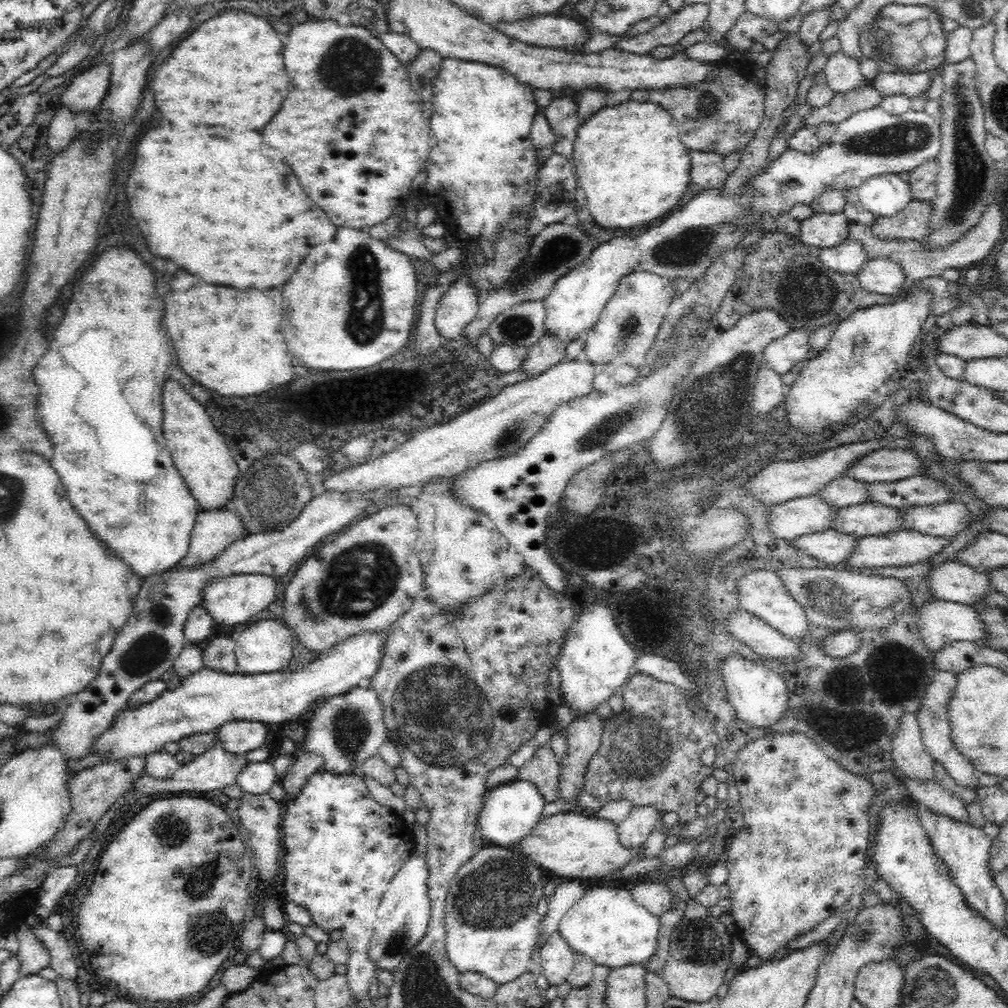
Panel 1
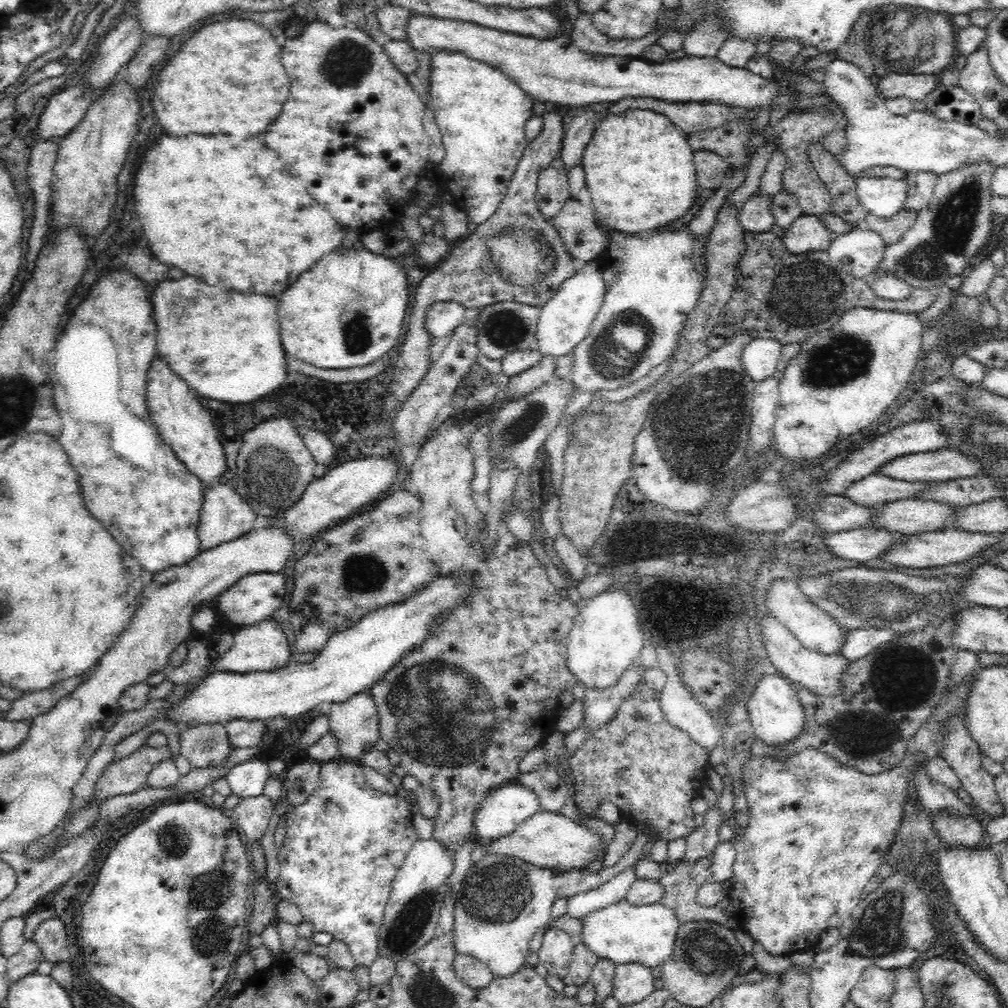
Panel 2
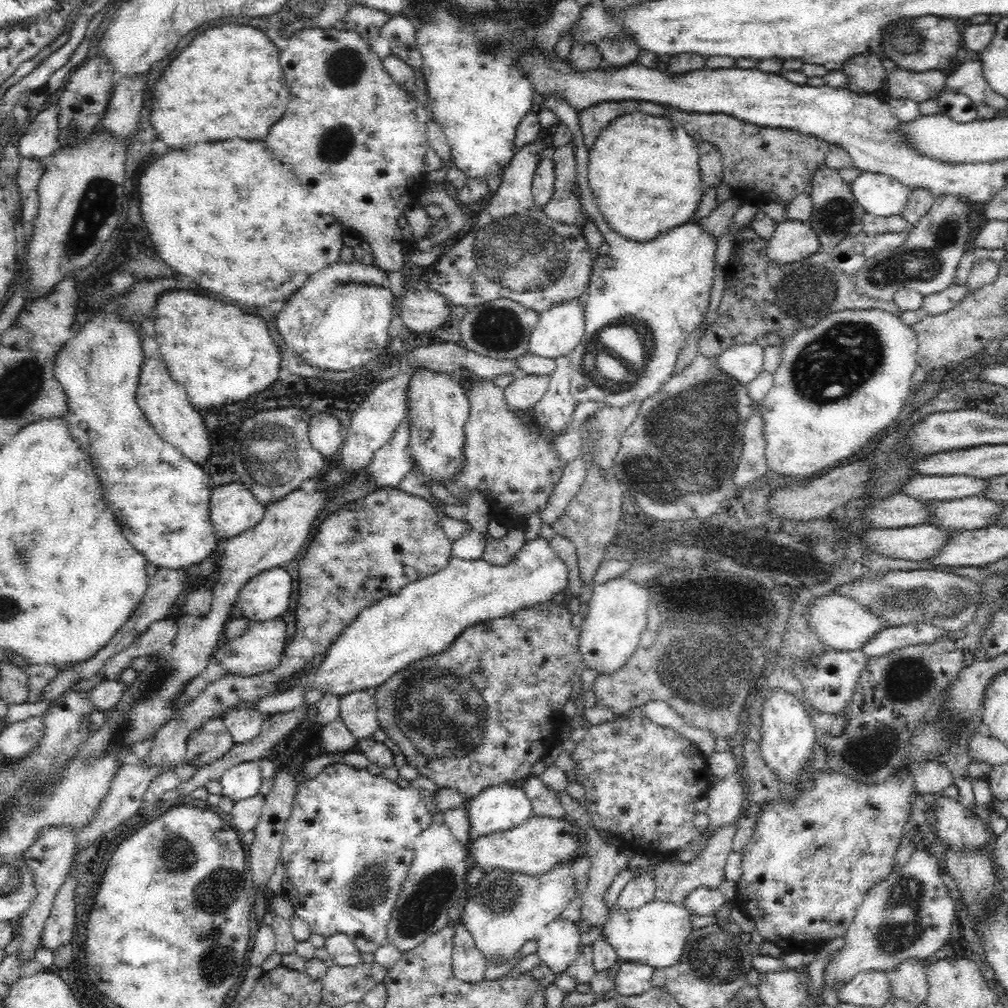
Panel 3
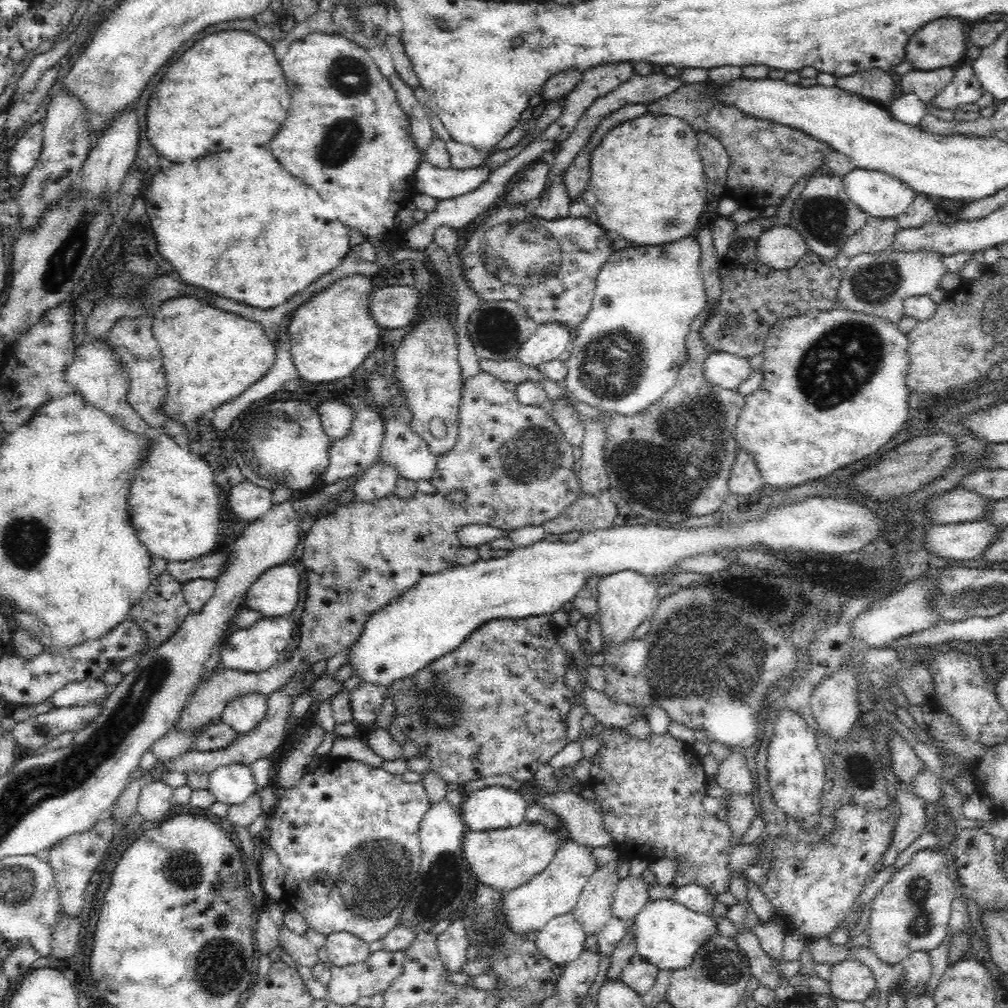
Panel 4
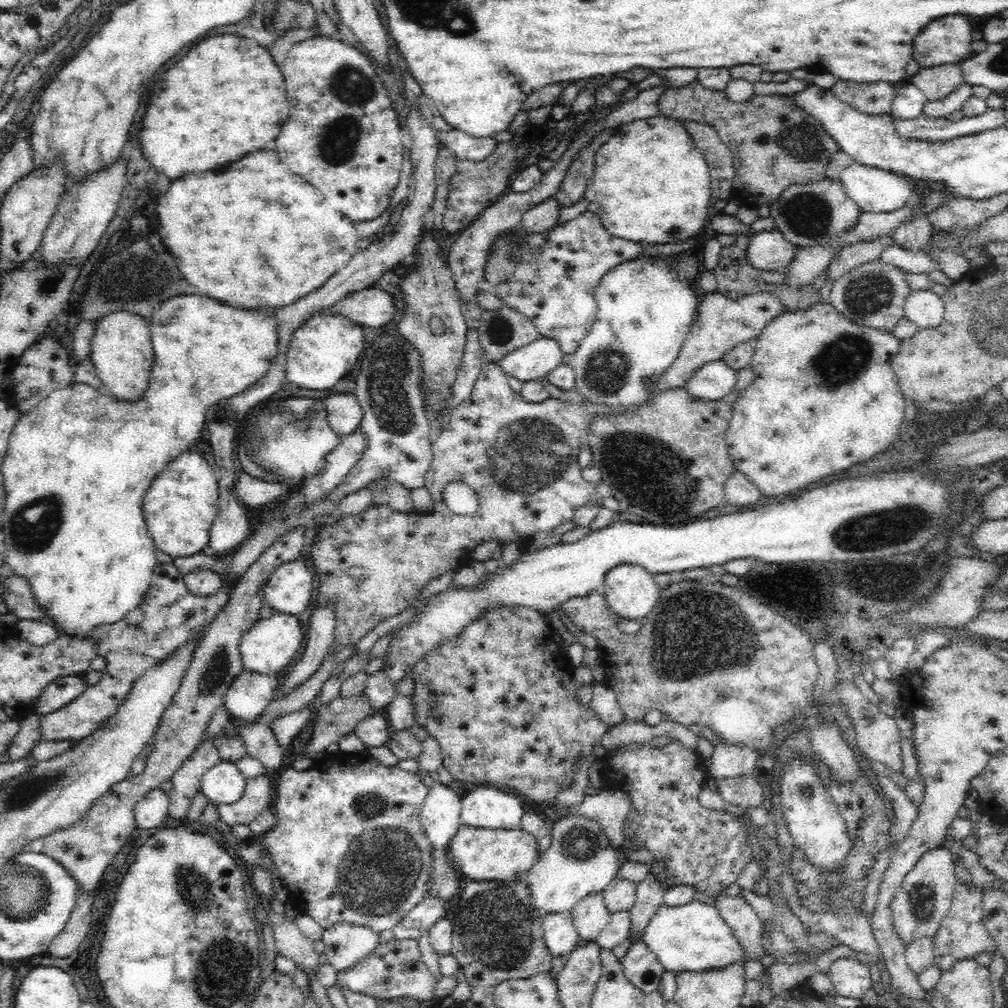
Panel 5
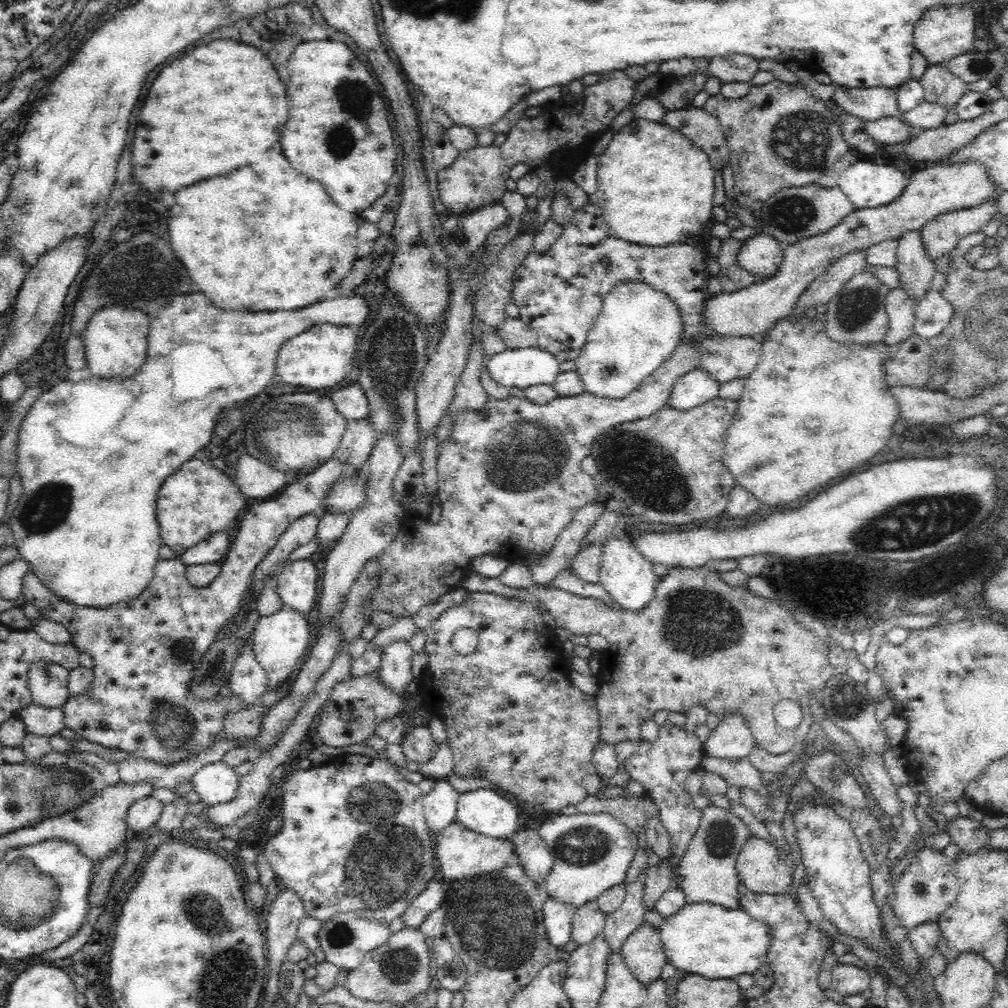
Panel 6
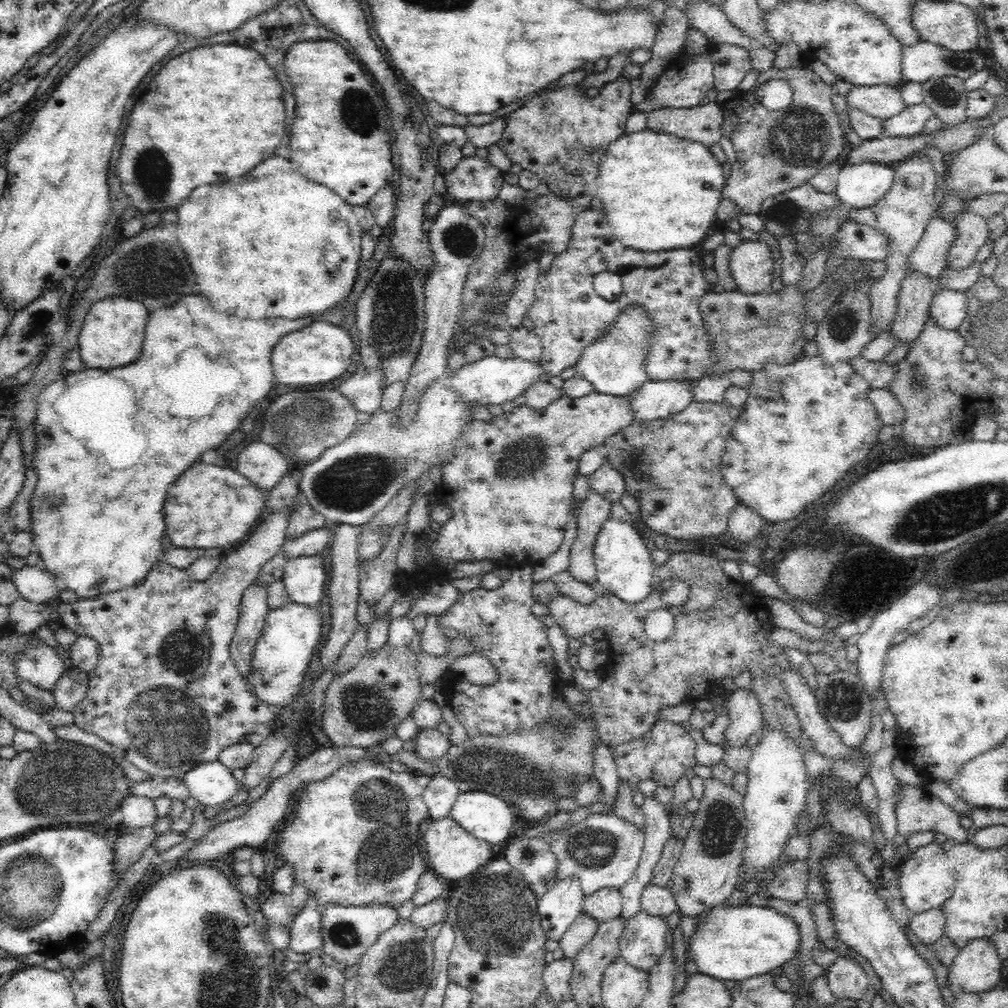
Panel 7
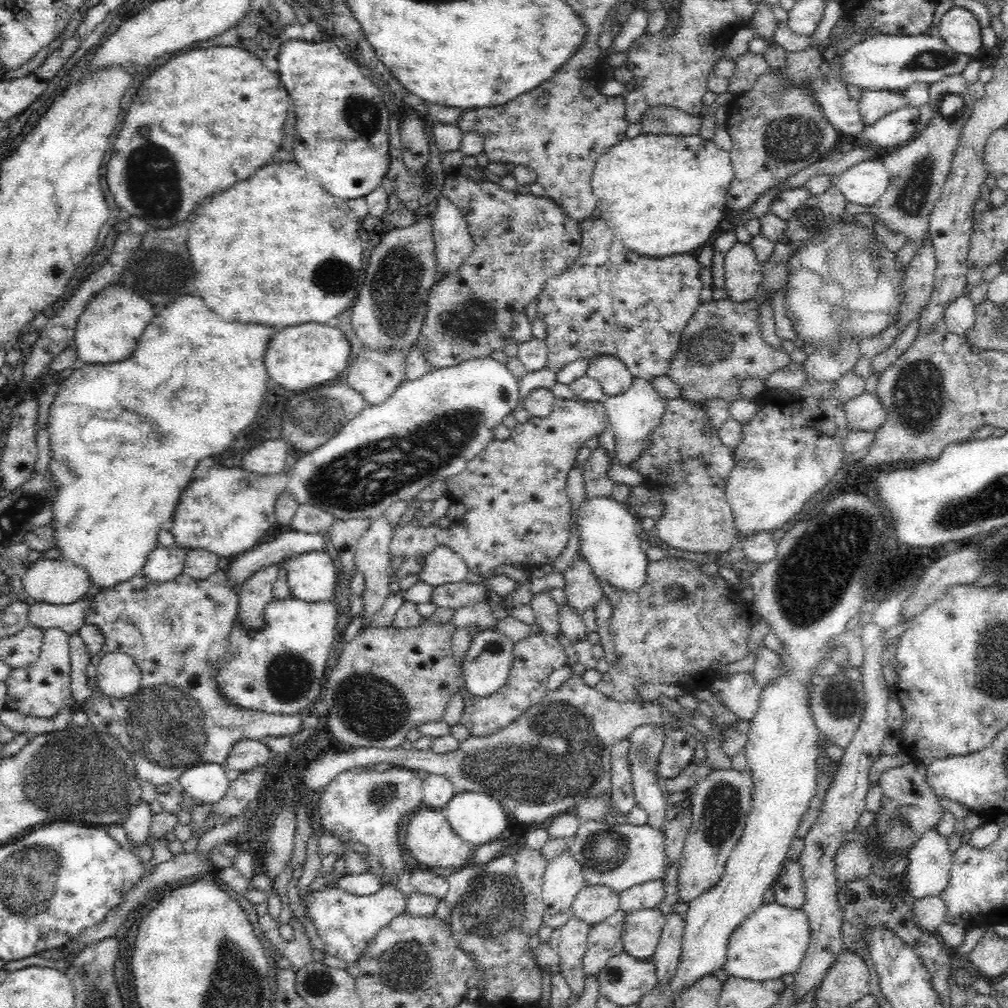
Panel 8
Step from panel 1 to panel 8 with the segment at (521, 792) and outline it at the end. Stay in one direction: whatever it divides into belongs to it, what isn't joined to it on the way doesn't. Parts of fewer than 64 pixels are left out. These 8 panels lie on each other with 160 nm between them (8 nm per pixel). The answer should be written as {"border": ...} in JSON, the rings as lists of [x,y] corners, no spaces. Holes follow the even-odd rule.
{"border":[[[461,792],[442,808],[453,831],[474,847],[496,841],[508,828],[508,815],[503,806],[481,792]]]}

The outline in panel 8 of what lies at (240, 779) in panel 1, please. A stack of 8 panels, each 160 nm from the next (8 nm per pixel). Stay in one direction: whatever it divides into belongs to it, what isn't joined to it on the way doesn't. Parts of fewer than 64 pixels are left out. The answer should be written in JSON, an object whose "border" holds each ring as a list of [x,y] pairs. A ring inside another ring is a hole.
{"border":[[[208,763],[185,770],[179,778],[183,794],[203,804],[217,803],[228,792],[229,784],[224,766]]]}

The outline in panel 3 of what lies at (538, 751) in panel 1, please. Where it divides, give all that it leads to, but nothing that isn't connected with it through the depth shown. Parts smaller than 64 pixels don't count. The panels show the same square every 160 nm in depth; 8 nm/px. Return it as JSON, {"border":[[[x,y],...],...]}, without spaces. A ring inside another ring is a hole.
{"border":[[[640,706],[618,715],[612,721],[594,724],[588,728],[584,739],[576,744],[570,753],[574,763],[574,782],[584,787],[586,815],[592,828],[610,831],[622,841],[622,849],[629,848],[635,854],[667,855],[687,843],[702,838],[702,832],[694,827],[694,802],[706,796],[710,785],[711,772],[706,758],[690,740],[674,729],[654,724]],[[541,774],[530,776],[528,780],[518,783],[518,785],[525,790],[527,797],[530,799],[534,815],[556,819],[567,818],[556,791],[544,784]]]}

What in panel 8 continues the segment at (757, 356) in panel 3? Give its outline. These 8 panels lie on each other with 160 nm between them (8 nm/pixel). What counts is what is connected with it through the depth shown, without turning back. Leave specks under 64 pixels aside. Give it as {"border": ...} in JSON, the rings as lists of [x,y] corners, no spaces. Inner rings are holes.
{"border":[[[633,377],[632,384],[626,392],[603,399],[603,407],[616,440],[616,457],[624,467],[631,466],[644,451],[647,451],[651,444],[651,433],[660,424],[669,400],[670,395],[658,392],[652,383],[643,377]]]}

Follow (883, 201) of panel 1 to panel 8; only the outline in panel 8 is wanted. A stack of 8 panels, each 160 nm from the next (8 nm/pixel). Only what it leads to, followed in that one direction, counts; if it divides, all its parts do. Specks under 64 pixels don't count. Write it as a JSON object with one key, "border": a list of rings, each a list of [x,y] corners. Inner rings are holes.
{"border":[[[882,159],[860,161],[836,176],[834,184],[848,203],[871,206],[888,188],[889,172]]]}

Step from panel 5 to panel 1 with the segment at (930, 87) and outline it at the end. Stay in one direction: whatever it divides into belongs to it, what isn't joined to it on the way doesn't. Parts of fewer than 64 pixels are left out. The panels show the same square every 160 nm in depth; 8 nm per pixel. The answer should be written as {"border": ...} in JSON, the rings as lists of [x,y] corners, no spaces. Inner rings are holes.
{"border":[[[932,70],[916,72],[914,74],[904,74],[902,72],[878,71],[871,80],[870,85],[876,88],[882,97],[900,94],[912,97],[923,96],[931,86]]]}

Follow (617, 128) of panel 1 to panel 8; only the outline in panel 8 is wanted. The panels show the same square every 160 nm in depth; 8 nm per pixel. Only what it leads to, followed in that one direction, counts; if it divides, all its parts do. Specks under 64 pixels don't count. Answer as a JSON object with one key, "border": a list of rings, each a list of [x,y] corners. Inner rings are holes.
{"border":[[[638,131],[634,136],[628,136],[626,139],[618,142],[618,144],[611,146],[603,155],[598,157],[591,176],[591,187],[596,197],[598,207],[601,209],[602,217],[608,227],[612,228],[616,238],[619,238],[626,248],[637,252],[640,256],[659,259],[660,256],[688,253],[690,250],[696,250],[698,246],[704,247],[707,244],[706,242],[712,238],[714,230],[726,221],[726,216],[724,216],[726,204],[724,204],[724,200],[726,199],[728,186],[730,186],[732,178],[734,178],[734,169],[732,169],[729,152],[725,152],[716,147],[714,141],[705,140],[700,135],[653,135]]]}

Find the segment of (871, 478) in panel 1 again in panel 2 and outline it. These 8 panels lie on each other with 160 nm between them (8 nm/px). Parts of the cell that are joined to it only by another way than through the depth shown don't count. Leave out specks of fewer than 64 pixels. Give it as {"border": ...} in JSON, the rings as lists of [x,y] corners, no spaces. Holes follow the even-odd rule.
{"border":[[[941,449],[894,458],[880,466],[874,474],[886,476],[891,480],[944,482],[975,477],[981,471],[982,462],[978,458],[967,458],[960,452]]]}

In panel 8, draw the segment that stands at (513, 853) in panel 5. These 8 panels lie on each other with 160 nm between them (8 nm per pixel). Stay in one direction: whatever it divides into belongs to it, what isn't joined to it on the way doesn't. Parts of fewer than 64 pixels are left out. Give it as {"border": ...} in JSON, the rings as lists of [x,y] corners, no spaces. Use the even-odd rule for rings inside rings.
{"border":[[[424,806],[424,810],[416,812],[410,820],[408,820],[408,830],[406,830],[406,850],[412,852],[412,856],[420,862],[426,864],[428,870],[439,868],[454,868],[456,870],[463,869],[472,865],[473,854],[476,851],[472,844],[468,844],[462,840],[456,832],[453,831],[452,825],[441,810],[428,810],[428,806]]]}

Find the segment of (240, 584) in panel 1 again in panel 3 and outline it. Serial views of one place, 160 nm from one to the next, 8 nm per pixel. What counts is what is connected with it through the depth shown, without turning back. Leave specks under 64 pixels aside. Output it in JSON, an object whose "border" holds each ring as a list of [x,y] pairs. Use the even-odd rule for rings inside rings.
{"border":[[[281,567],[265,570],[240,588],[234,606],[250,623],[272,620],[288,610],[291,584],[291,577]]]}

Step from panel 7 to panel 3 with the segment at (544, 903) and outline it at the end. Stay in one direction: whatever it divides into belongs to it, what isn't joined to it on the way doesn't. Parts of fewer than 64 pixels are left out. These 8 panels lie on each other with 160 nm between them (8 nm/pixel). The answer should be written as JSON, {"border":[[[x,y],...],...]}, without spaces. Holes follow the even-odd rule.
{"border":[[[568,920],[550,922],[539,932],[536,940],[538,956],[543,965],[551,968],[555,977],[567,973],[581,946],[579,926]]]}

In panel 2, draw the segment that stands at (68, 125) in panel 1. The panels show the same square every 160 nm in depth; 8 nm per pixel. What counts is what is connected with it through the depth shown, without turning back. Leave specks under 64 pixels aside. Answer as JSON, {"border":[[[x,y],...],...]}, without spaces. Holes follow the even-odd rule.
{"border":[[[39,138],[31,149],[30,164],[27,169],[28,182],[35,198],[34,221],[32,222],[28,240],[27,264],[32,270],[38,252],[42,247],[44,234],[50,232],[48,220],[48,204],[51,200],[51,182],[54,176],[54,165],[57,159],[57,149],[61,138],[45,140]]]}

